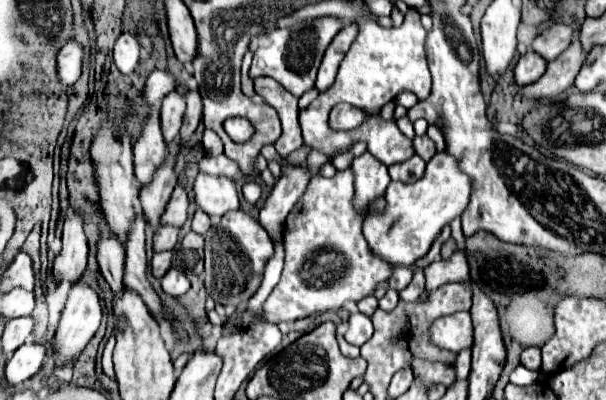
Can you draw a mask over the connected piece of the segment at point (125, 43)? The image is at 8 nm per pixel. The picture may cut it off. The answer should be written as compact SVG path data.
M124 32L114 44L114 62L122 74L134 72L140 60L140 42L136 34Z

